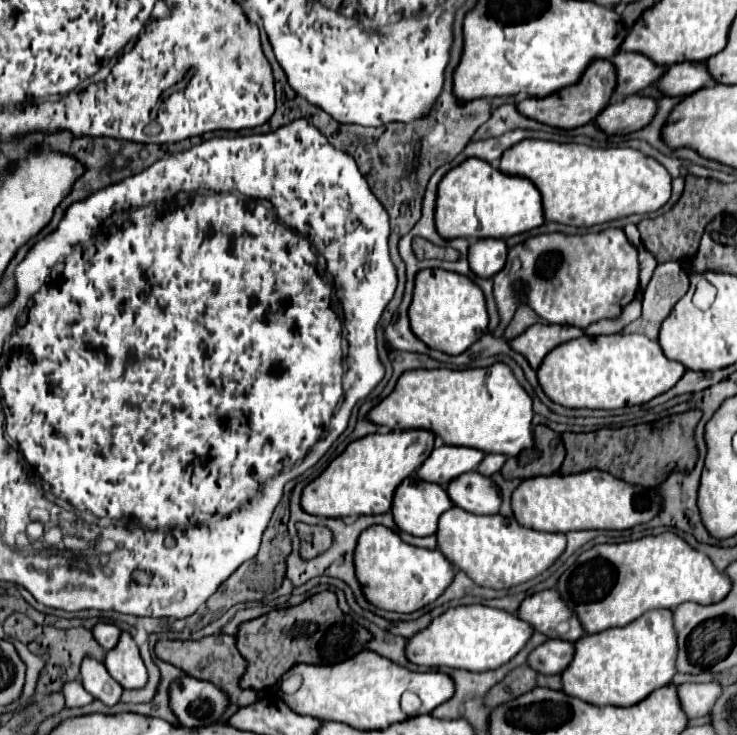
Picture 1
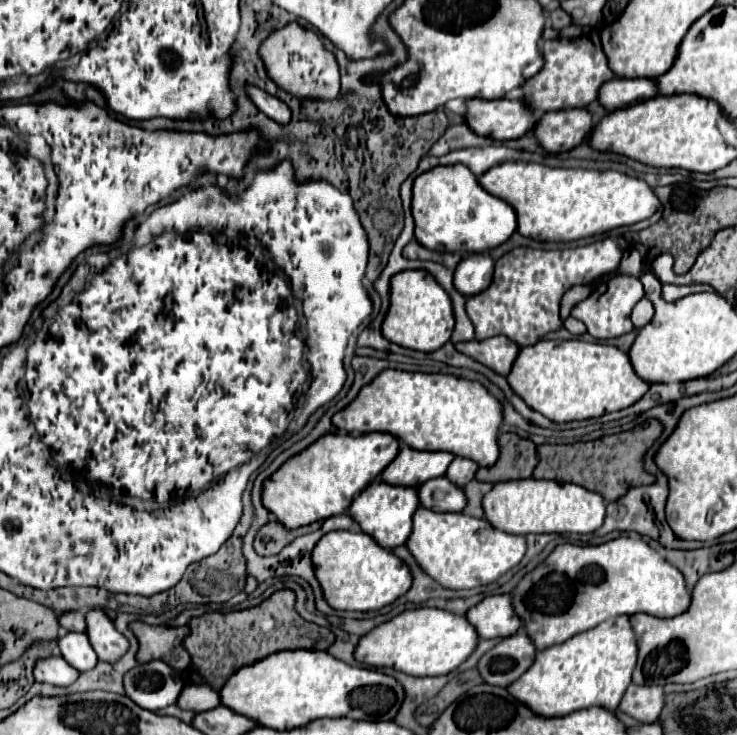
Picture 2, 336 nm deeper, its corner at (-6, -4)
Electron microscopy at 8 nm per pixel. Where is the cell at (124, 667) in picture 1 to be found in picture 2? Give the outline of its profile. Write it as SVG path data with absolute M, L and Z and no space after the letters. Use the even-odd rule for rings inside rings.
M90 609L86 613L86 635L102 661L116 661L128 651L128 641L116 631L114 623L102 609Z

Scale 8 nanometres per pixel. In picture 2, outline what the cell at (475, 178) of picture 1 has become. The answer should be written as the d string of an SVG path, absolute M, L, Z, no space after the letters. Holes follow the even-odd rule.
M466 165L434 167L414 179L412 217L416 241L432 251L484 253L504 243L516 231L516 213L506 201L486 193Z

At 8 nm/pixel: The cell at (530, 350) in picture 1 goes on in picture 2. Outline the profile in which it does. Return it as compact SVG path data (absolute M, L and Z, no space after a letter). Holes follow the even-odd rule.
M496 335L496 337L484 339L484 341L478 341L478 339L462 341L462 343L456 343L454 347L460 353L468 355L470 359L490 367L492 371L496 371L498 375L504 375L504 377L512 369L512 361L516 359L516 353L520 351L520 347L504 335Z

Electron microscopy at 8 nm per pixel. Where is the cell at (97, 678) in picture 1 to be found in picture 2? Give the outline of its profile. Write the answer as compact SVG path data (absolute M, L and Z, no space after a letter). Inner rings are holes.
M64 633L58 639L58 647L60 647L62 657L72 667L76 667L78 671L88 671L98 661L98 657L96 657L86 633Z

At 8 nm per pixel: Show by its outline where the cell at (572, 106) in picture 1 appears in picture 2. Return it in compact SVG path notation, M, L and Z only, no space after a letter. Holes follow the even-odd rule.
M470 99L466 101L464 123L482 137L496 141L518 139L526 131L532 131L536 117L530 113L522 99Z

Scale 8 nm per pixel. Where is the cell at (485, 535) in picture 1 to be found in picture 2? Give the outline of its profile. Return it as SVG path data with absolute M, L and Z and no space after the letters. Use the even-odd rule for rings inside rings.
M426 507L416 509L406 547L422 571L446 589L472 589L488 585L508 569L516 567L526 553L524 537L498 531L486 519L462 513L436 513Z

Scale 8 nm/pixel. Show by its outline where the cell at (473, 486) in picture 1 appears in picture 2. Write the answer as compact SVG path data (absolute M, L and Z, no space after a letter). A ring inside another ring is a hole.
M436 477L424 481L418 489L420 505L430 511L460 511L464 507L464 493L460 487L452 485L446 477Z

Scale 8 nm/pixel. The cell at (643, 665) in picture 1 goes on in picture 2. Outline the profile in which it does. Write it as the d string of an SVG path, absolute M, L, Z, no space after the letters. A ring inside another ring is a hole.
M610 617L594 629L578 633L560 645L538 651L530 669L522 673L522 677L512 685L508 685L506 691L542 717L568 715L572 711L588 709L594 705L614 711L632 679L634 665L636 637L630 629L628 617Z

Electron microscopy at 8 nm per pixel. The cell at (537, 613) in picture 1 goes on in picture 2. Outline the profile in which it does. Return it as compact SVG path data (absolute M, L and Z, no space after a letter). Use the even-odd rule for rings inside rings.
M508 595L484 597L478 605L466 611L466 619L476 629L480 639L508 637L522 627L516 613L512 613Z

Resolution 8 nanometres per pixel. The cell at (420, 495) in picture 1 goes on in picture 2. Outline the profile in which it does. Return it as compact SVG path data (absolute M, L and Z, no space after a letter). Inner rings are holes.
M374 481L364 491L360 491L356 495L348 513L352 515L352 519L358 523L358 527L364 533L368 533L372 539L376 539L380 543L380 547L394 549L398 545L404 545L406 539L410 537L412 515L418 509L418 505L420 503L418 503L416 489L394 487L394 485L388 485L388 483L382 483L382 481Z

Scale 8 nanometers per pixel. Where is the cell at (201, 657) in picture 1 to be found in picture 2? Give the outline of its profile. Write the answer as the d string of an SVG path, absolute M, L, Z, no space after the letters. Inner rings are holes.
M134 621L130 623L130 629L138 639L138 663L160 659L176 671L184 671L190 665L188 651L182 647L182 637L188 635L186 627L146 625L142 621Z

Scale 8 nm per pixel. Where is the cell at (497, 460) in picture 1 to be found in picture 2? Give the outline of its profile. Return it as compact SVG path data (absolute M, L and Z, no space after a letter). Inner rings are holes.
M454 457L452 463L448 465L448 471L446 471L444 475L446 475L446 479L450 479L454 485L464 487L468 481L474 479L476 471L478 471L478 465L476 465L474 461L464 459L464 457Z

